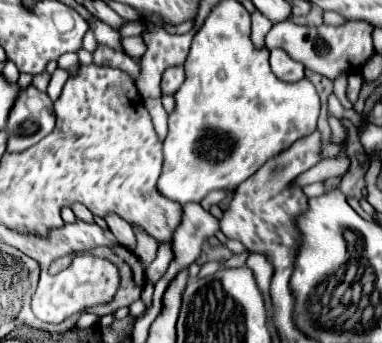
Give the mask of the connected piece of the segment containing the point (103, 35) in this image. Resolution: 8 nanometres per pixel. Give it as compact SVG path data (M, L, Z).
M94 18L94 22L92 22L92 26L94 26L92 32L96 34L98 44L104 44L104 46L110 46L110 48L116 48L116 50L122 50L120 34L118 34L114 28L110 28L110 26L102 24L102 22L98 22L96 18Z

